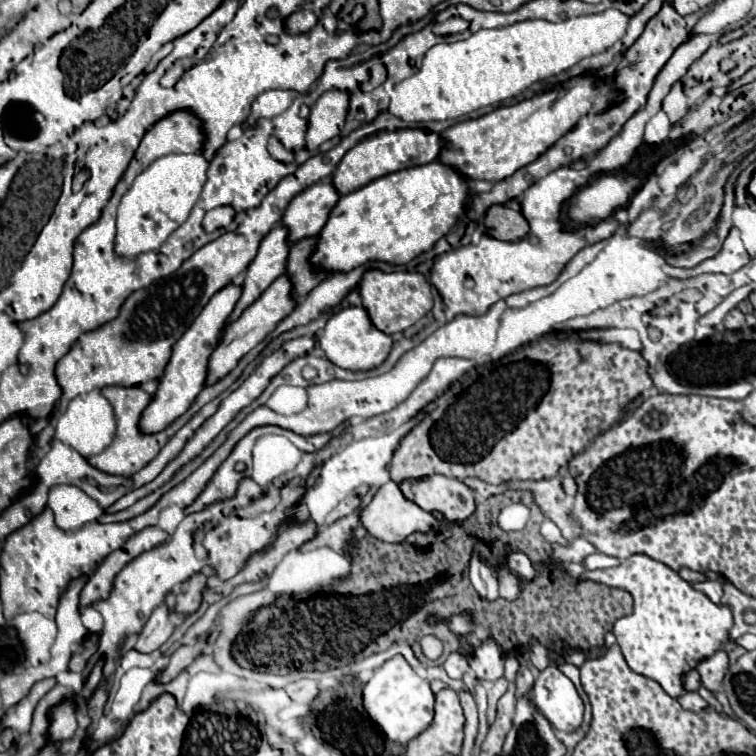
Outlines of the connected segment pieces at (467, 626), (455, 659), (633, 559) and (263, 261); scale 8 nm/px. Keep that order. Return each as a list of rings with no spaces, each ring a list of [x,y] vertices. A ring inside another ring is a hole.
[[[461,613],[461,615],[455,615],[451,619],[447,619],[449,627],[453,633],[457,635],[467,635],[469,631],[473,631],[473,621],[471,621],[471,615],[469,613]]]
[[[458,652],[451,653],[444,664],[447,674],[453,679],[462,679],[468,666],[466,657]]]
[[[631,555],[619,567],[587,571],[581,579],[593,579],[593,581],[605,583],[609,587],[621,587],[621,589],[625,589],[633,595],[635,609],[625,619],[625,627],[615,627],[616,641],[621,648],[625,661],[627,661],[627,665],[631,667],[631,671],[657,681],[665,689],[665,693],[673,699],[687,693],[687,689],[683,689],[683,673],[695,669],[699,661],[717,653],[723,647],[723,643],[727,641],[727,633],[729,633],[731,621],[733,621],[731,609],[725,607],[725,605],[711,603],[711,599],[705,593],[695,591],[671,567],[651,559],[647,555]]]
[[[275,225],[269,235],[261,241],[259,253],[253,259],[253,263],[249,265],[247,277],[243,281],[243,293],[241,299],[235,307],[235,311],[231,313],[229,321],[235,321],[243,309],[247,309],[253,301],[259,299],[259,295],[279,277],[283,275],[287,269],[283,269],[283,265],[287,265],[287,249],[291,249],[291,245],[287,245],[287,233],[283,233],[283,229],[279,229],[279,225]]]

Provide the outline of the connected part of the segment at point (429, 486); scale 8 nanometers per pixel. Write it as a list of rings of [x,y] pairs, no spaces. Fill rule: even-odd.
[[[445,475],[419,477],[399,483],[401,493],[423,511],[439,511],[451,523],[461,523],[475,511],[473,491],[459,479]]]

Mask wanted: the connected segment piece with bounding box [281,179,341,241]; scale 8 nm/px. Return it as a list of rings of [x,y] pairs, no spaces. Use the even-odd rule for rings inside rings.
[[[323,179],[303,193],[299,193],[287,207],[281,223],[289,229],[289,241],[299,241],[303,237],[317,235],[331,209],[337,205],[341,193],[335,189],[331,179]]]

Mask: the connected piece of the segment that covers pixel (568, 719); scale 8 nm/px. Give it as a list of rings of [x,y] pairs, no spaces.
[[[549,665],[537,675],[531,699],[559,731],[569,733],[579,729],[583,723],[583,699],[579,697],[575,685],[555,665]]]

